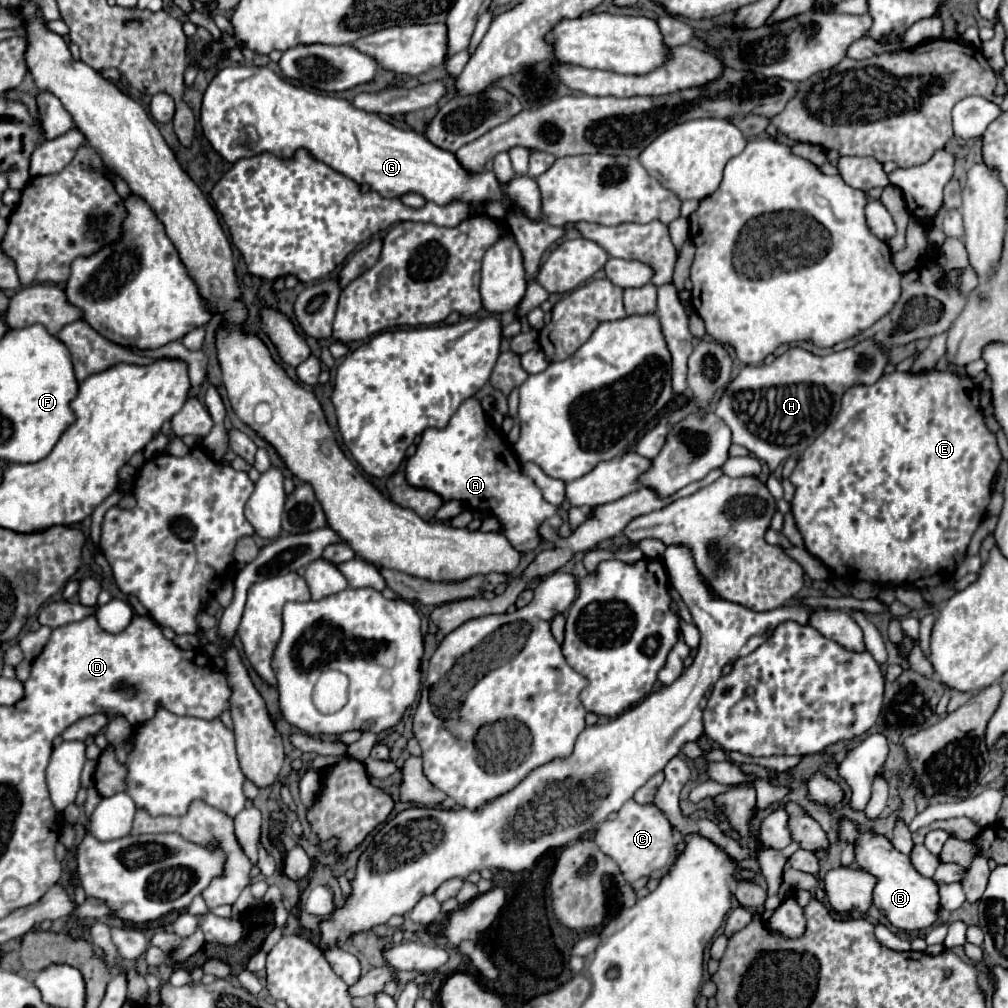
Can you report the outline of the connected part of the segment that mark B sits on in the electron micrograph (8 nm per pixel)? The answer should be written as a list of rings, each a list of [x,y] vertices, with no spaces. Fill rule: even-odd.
[[[838,820],[838,832],[842,840],[848,840],[856,846],[856,864],[878,878],[874,888],[874,906],[882,916],[890,920],[898,930],[926,930],[936,924],[940,914],[940,894],[938,884],[932,878],[922,878],[918,870],[914,870],[908,856],[898,852],[886,838],[874,836],[872,832],[862,832],[848,820]]]

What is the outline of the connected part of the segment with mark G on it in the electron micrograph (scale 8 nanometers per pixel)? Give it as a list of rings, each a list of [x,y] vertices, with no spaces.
[[[240,64],[222,68],[204,92],[200,124],[208,142],[230,164],[262,152],[290,160],[304,148],[312,158],[318,158],[318,162],[326,162],[326,166],[358,184],[370,184],[370,188],[384,198],[418,192],[440,206],[454,198],[462,202],[496,198],[502,204],[510,198],[530,218],[542,218],[540,192],[534,178],[516,176],[508,186],[498,186],[494,172],[468,174],[452,152],[430,144],[422,134],[400,130],[378,114],[354,108],[344,98],[320,96],[294,86],[270,68]]]

